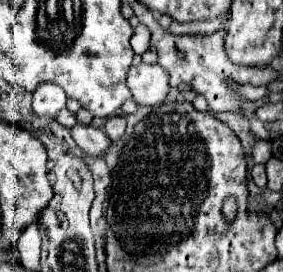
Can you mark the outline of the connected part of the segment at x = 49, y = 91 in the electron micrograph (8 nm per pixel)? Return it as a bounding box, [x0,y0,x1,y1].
[32,84,66,116]

